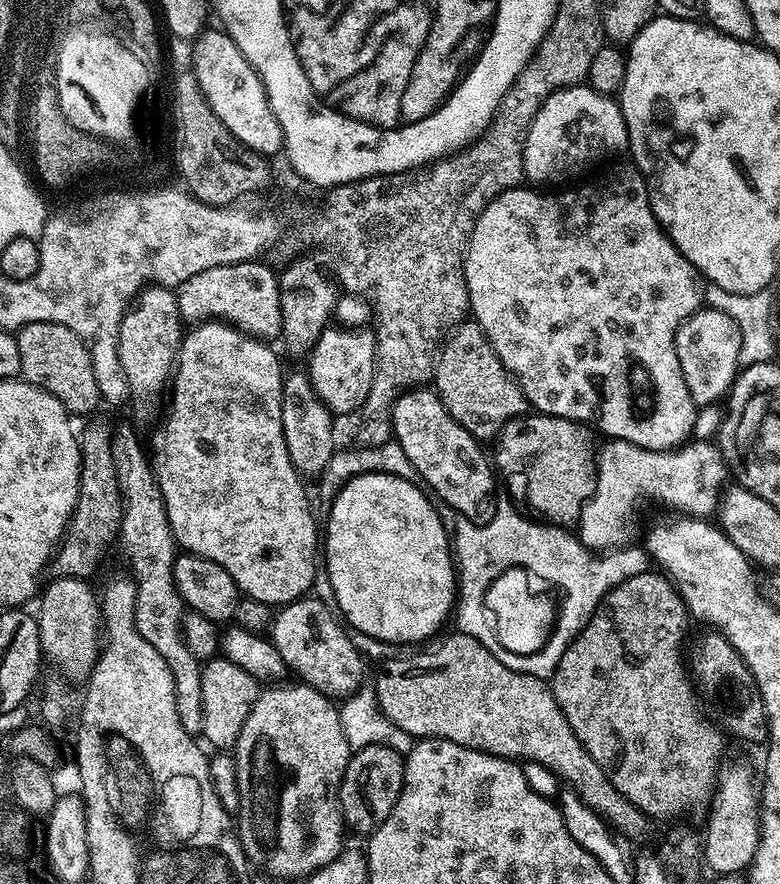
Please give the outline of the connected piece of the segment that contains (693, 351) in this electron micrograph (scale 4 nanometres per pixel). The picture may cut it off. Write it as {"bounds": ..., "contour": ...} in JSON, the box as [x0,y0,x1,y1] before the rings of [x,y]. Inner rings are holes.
{"bounds":[676,306,742,406],"contour":[[[702,306],[691,318],[680,323],[680,329],[676,331],[678,366],[682,370],[682,378],[686,378],[686,390],[690,390],[690,398],[697,406],[712,406],[727,397],[732,383],[736,381],[742,368],[740,363],[741,350],[742,330],[738,330],[738,322],[734,322],[734,318],[730,318],[730,314],[726,314],[723,307],[708,308],[708,306]]]}

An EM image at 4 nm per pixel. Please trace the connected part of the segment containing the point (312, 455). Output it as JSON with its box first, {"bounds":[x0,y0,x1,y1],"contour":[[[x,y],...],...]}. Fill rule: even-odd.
{"bounds":[282,371,338,474],"contour":[[[289,371],[282,386],[282,434],[286,438],[290,462],[297,472],[319,474],[326,470],[326,462],[330,462],[338,447],[336,428],[332,425],[332,420],[334,421],[334,413],[325,406],[322,398],[316,393],[307,371]]]}

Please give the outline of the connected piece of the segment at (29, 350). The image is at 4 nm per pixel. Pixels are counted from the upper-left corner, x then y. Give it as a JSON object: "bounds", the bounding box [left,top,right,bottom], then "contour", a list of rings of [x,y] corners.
{"bounds":[16,322,101,417],"contour":[[[34,322],[16,332],[18,355],[22,357],[20,376],[36,388],[46,390],[73,417],[84,416],[101,407],[98,378],[94,378],[94,366],[82,338],[61,324]]]}

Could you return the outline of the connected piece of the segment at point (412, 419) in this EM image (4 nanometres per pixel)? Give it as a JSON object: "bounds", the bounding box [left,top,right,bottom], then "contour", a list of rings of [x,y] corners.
{"bounds":[392,386,498,524],"contour":[[[415,386],[410,389],[401,391],[394,403],[392,403],[392,435],[397,444],[406,450],[406,458],[418,470],[421,481],[430,489],[431,495],[441,504],[449,504],[454,509],[457,516],[464,516],[470,522],[475,524],[485,524],[494,518],[496,513],[497,497],[492,496],[492,491],[498,485],[497,477],[494,475],[493,465],[484,457],[481,441],[475,436],[470,435],[442,406],[439,396],[428,386]]]}

